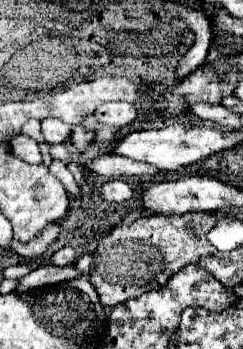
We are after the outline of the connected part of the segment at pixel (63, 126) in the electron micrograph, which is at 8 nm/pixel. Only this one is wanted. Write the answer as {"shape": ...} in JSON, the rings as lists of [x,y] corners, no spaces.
{"shape":[[[45,119],[45,121],[41,121],[41,133],[49,145],[59,145],[59,143],[71,139],[73,127],[59,119]]]}

